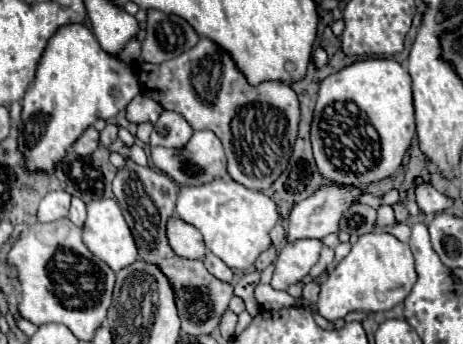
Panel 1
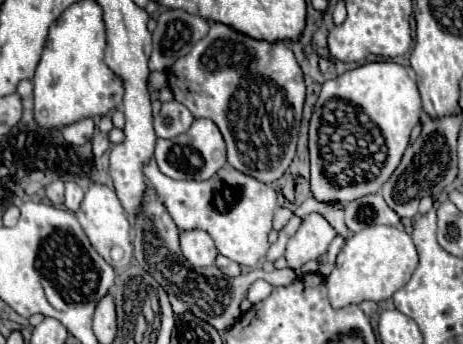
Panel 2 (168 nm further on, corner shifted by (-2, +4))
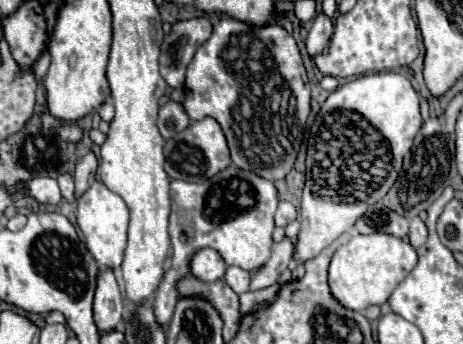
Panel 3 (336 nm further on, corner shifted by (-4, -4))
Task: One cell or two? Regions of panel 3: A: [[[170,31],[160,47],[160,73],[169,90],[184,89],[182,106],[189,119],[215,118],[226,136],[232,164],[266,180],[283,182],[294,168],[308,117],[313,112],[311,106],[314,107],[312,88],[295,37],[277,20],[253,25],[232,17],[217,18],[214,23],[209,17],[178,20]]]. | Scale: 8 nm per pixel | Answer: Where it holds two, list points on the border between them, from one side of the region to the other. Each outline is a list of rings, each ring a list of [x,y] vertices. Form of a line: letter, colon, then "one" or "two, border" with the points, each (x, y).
A: two, border (213, 23), (209, 37), (196, 50), (186, 67), (183, 82), (184, 88)

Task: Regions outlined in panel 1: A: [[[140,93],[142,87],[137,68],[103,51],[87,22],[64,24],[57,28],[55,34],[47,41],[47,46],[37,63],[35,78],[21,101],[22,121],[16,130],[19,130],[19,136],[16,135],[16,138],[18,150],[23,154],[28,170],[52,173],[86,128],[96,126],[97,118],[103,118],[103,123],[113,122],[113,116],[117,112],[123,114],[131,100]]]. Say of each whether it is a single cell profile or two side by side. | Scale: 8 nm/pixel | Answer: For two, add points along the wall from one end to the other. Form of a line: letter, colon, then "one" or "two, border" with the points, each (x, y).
A: one

